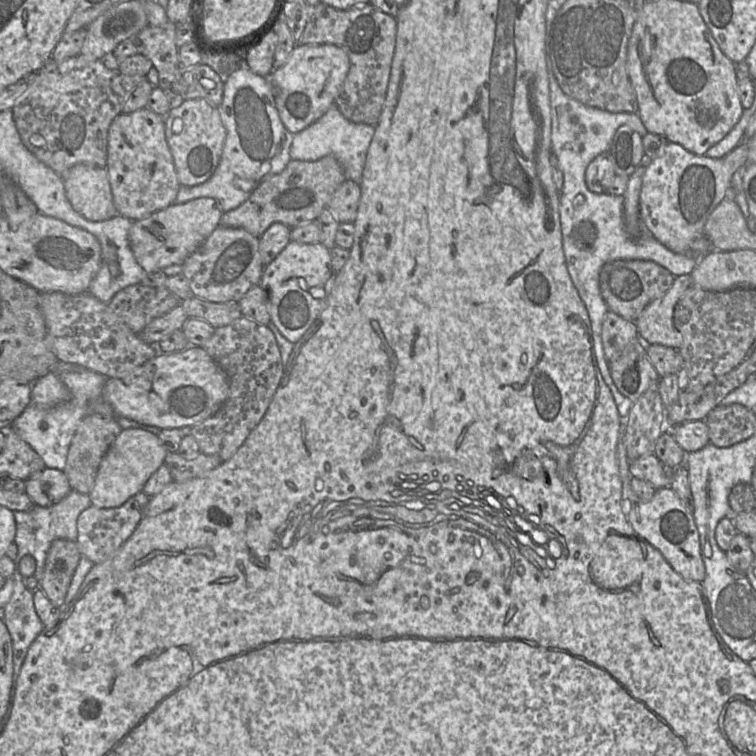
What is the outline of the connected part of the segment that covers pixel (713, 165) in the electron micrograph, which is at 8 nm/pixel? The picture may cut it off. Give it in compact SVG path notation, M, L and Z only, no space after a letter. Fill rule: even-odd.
M745 141L722 158L696 155L680 144L668 142L657 157L643 164L644 174L639 199L642 229L671 251L679 254L692 254L690 246L696 238L704 235L704 227L712 211L725 197L735 200L736 193L731 188L732 179L739 169L747 165L747 159L748 144Z

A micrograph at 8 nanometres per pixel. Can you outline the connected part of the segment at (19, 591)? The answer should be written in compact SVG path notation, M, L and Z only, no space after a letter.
M14 582L11 598L3 608L3 621L12 640L13 676L18 678L28 649L44 626L35 611L33 592L19 582Z

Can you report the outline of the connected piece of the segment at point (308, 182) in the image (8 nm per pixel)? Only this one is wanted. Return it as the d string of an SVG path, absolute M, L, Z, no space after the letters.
M324 156L316 161L290 160L285 169L262 182L240 206L223 212L220 226L242 228L253 236L260 238L275 222L280 222L290 229L315 221L321 211L329 207L329 202L335 190L346 180L344 170L335 156Z

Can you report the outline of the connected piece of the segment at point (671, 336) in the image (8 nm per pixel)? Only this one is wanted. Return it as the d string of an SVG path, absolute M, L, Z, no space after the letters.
M690 275L677 276L663 296L653 300L643 309L635 321L638 338L643 343L659 344L676 350L681 347L682 335L673 322L674 308L691 285Z

